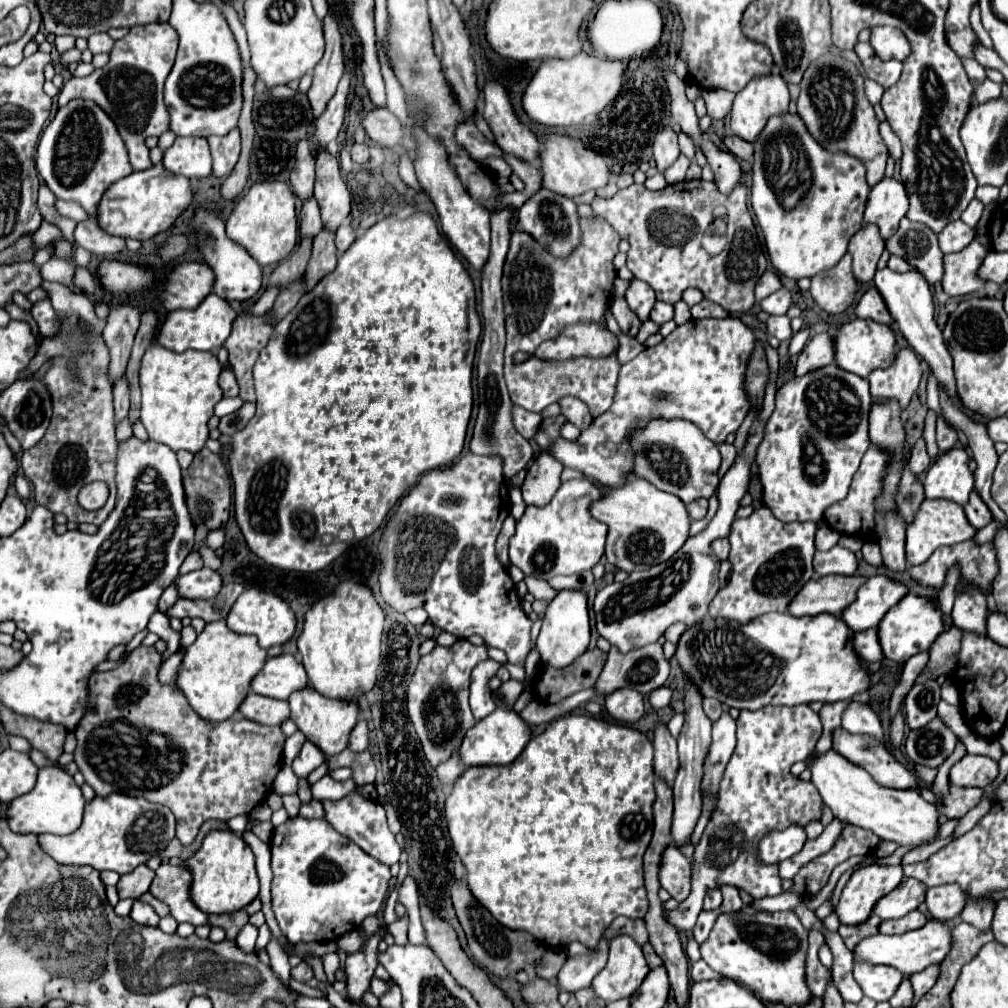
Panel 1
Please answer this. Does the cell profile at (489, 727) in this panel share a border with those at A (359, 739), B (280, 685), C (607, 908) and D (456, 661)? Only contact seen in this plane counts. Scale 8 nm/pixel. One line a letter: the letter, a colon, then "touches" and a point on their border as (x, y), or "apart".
A: apart
B: apart
C: touches (502, 765)
D: touches (465, 736)

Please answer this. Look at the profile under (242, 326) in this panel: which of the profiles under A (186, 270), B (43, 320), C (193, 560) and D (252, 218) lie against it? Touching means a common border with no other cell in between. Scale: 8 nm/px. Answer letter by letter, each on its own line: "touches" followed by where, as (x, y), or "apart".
A: apart
B: apart
C: apart
D: apart

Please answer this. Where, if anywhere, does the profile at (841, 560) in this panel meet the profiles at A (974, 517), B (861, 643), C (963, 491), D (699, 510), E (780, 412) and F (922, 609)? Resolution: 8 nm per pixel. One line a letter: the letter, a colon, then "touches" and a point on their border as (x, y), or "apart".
A: apart
B: apart
C: apart
D: apart
E: apart
F: apart

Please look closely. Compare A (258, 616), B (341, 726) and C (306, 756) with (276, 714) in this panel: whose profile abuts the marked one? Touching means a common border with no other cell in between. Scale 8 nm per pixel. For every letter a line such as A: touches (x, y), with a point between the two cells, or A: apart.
A: apart
B: touches (289, 709)
C: apart

